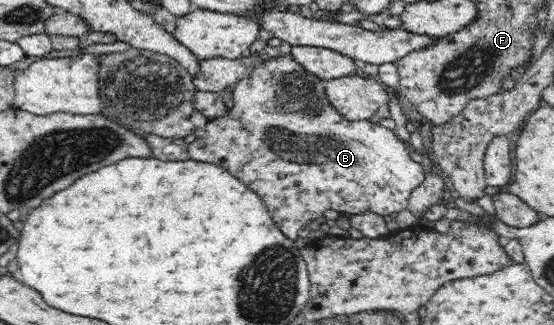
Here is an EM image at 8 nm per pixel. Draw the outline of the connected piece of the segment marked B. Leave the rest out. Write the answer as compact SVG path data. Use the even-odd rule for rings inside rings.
M290 55L257 61L250 77L232 85L230 115L209 120L204 137L196 138L188 147L189 159L222 166L256 191L264 199L276 227L292 241L302 227L330 209L350 216L366 211L385 216L408 209L411 193L426 179L423 172L426 163L416 163L410 158L408 144L379 123L346 121L327 101L324 83L304 71Z

